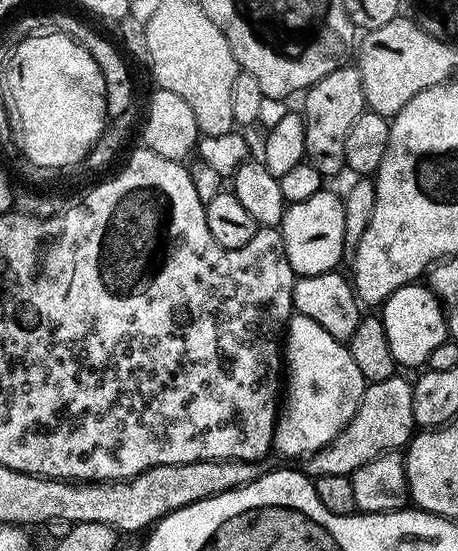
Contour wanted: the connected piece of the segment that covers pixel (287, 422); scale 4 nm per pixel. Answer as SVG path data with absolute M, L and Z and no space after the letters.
M293 315L286 325L282 337L282 360L286 365L286 391L282 396L282 407L276 418L276 429L272 435L272 447L284 456L307 458L328 445L354 418L360 399L366 387L362 370L352 357L352 349L343 340L336 340L334 334L326 334L314 318Z

